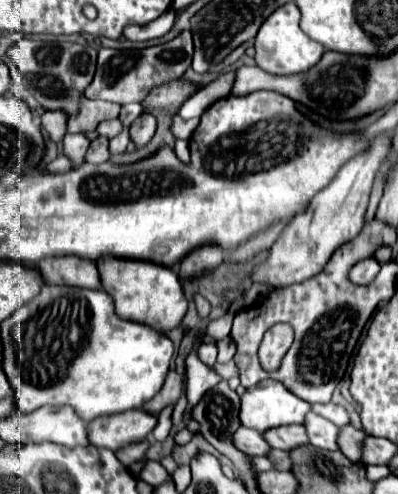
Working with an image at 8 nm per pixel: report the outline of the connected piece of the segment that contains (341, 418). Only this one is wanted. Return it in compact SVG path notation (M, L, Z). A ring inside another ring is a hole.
M325 403L325 405L313 405L313 411L319 413L321 417L329 419L335 425L347 425L349 417L347 411L341 405L333 405L333 403Z

